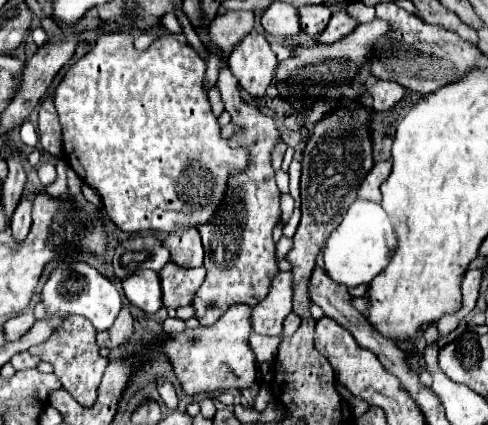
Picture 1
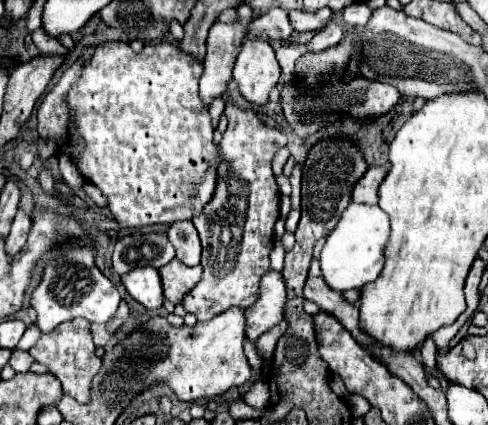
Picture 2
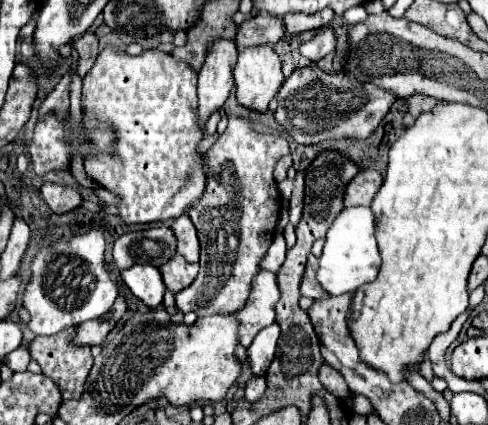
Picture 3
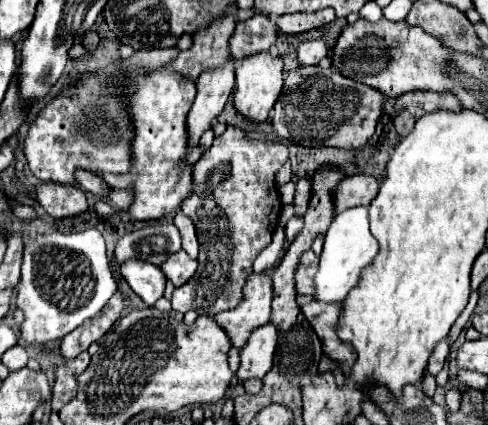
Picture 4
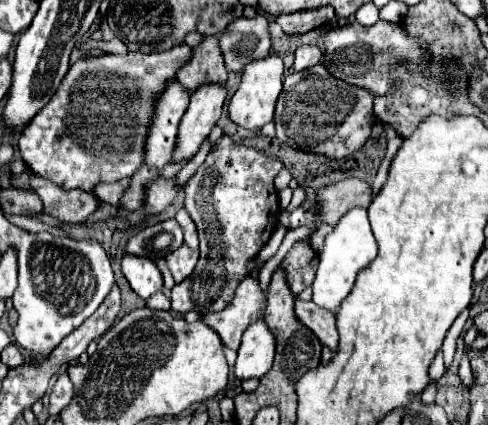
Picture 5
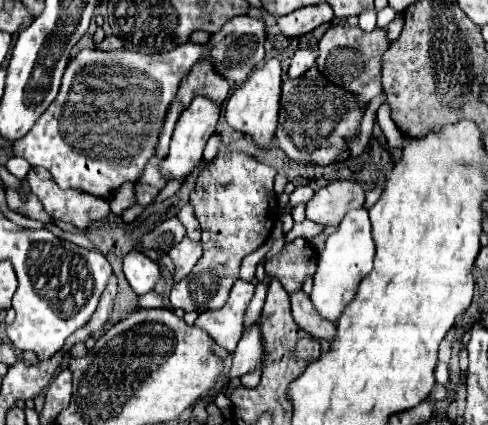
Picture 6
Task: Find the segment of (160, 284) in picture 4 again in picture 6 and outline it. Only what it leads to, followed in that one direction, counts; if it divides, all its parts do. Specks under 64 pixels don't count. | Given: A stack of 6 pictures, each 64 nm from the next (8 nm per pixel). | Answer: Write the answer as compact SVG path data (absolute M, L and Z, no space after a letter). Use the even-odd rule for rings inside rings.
M130 252L124 258L124 274L132 290L142 296L154 288L160 278L160 268L154 260L144 256L142 252Z

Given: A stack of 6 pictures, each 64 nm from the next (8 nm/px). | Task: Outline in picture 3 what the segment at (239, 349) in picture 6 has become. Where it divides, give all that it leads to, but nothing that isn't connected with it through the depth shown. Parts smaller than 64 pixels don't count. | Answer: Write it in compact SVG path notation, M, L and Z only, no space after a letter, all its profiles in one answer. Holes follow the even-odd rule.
M272 324L272 326L260 330L256 334L256 338L252 340L252 344L248 346L246 356L248 356L248 366L254 376L266 374L266 370L274 358L274 352L276 352L278 336L280 336L280 326Z

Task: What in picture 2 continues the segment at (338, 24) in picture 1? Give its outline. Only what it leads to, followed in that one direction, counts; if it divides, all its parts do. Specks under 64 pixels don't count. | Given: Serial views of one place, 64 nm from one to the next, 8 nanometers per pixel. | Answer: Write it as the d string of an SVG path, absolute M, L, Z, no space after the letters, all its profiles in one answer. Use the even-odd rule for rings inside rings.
M330 22L324 30L316 32L314 38L306 44L306 52L322 52L322 50L328 50L332 46L336 46L340 40L342 40L342 26L338 26L336 22Z

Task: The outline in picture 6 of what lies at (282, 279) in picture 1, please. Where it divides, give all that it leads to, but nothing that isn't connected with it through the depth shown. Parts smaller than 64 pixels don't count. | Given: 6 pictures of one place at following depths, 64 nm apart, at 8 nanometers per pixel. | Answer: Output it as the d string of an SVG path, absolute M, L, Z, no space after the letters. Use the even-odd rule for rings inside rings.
M238 280L232 286L232 292L226 300L226 304L218 310L206 310L196 318L196 326L222 348L228 352L234 352L238 340L242 338L244 328L244 312L248 308L248 302L254 296L254 284Z

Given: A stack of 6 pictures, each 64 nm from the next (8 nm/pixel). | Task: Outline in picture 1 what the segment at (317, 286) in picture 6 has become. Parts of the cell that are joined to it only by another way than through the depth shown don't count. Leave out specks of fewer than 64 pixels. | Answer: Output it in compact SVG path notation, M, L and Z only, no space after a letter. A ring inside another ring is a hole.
M356 200L344 214L338 228L328 236L324 246L324 270L326 274L342 286L368 284L378 276L392 258L396 250L396 234L390 216L376 202Z

